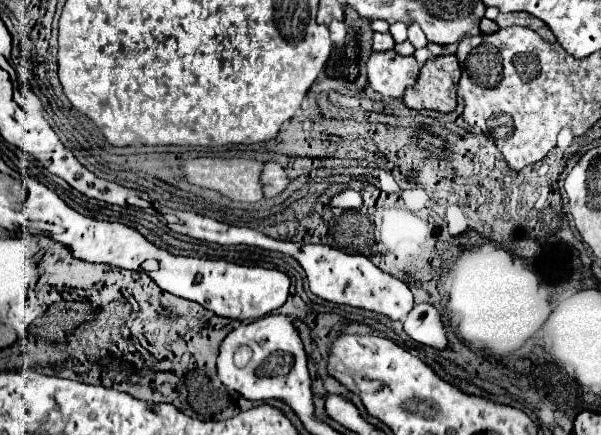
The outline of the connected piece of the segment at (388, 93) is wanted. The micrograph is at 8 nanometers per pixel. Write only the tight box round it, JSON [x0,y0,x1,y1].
[366,50,420,100]

